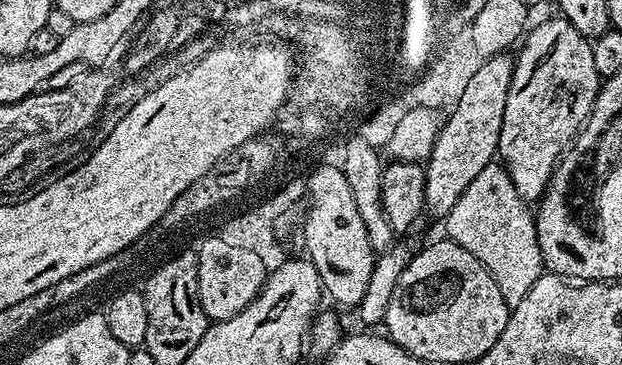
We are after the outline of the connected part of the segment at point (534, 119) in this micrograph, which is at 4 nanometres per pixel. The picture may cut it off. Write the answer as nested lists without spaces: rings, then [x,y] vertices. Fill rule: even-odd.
[[[564,17],[557,19],[545,19],[538,27],[530,26],[523,42],[520,44],[521,52],[516,52],[513,65],[513,76],[507,93],[507,109],[503,109],[503,129],[499,133],[500,162],[505,172],[511,177],[519,197],[526,201],[540,200],[545,187],[549,184],[553,170],[557,168],[557,161],[565,153],[565,148],[573,142],[581,124],[591,113],[591,109],[597,100],[597,92],[601,89],[603,82],[601,76],[595,73],[595,61],[591,57],[593,44],[590,40],[584,39]],[[541,53],[549,53],[547,63],[539,67],[533,75],[533,55],[539,61]]]

